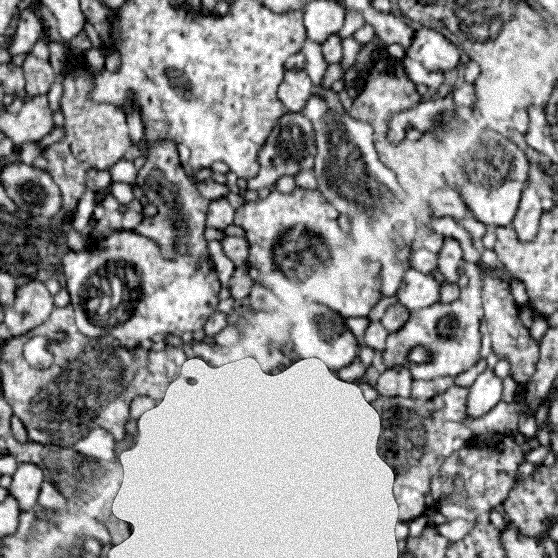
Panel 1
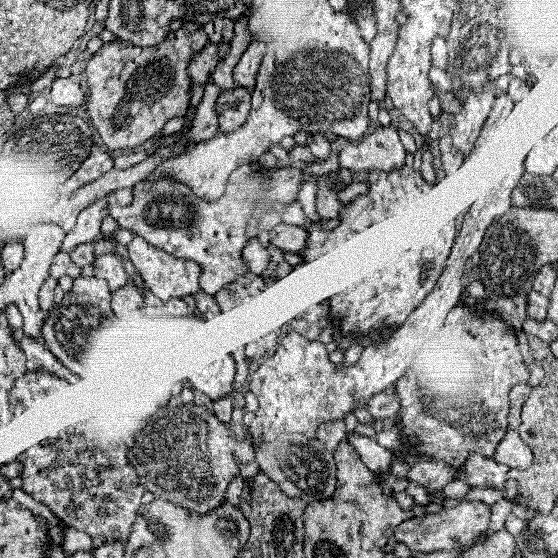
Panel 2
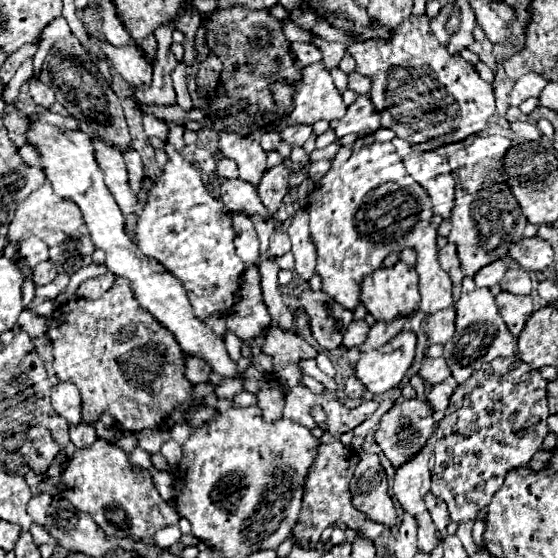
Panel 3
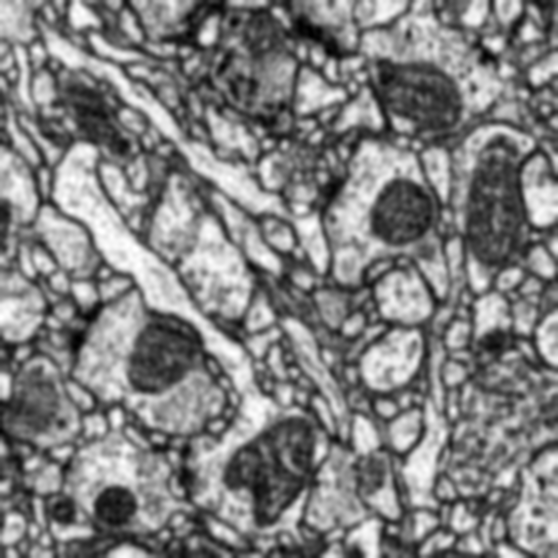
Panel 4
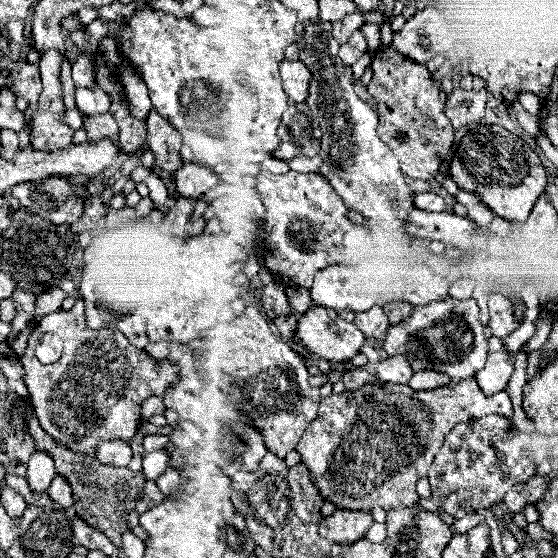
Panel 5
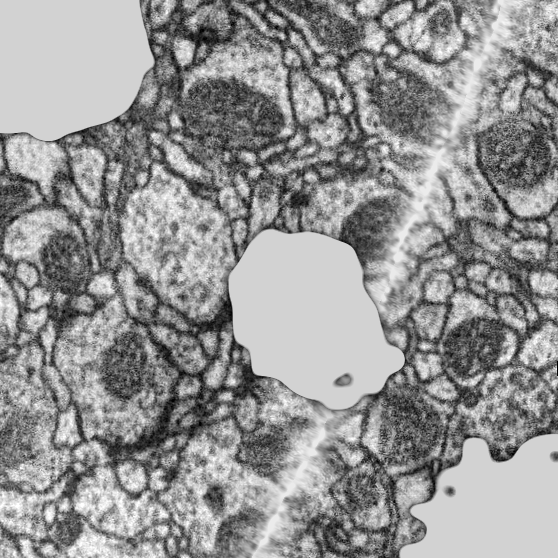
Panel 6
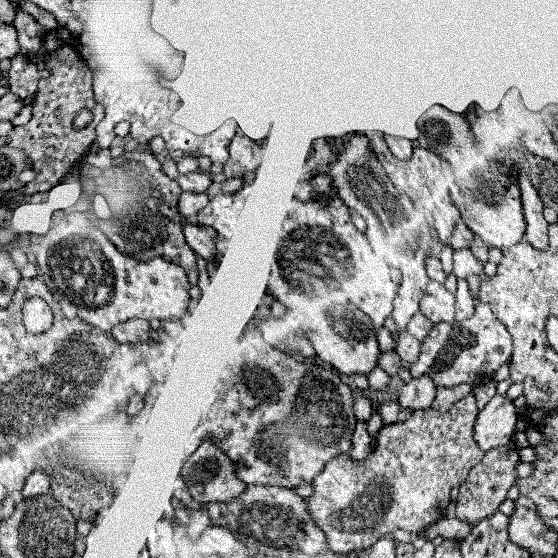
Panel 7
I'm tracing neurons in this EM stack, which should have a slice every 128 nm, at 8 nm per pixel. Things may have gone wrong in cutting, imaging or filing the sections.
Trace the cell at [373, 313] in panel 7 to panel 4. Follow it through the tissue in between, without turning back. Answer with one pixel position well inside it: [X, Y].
[402, 296]

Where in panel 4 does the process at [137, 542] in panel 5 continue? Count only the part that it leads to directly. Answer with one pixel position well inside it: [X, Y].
[125, 492]

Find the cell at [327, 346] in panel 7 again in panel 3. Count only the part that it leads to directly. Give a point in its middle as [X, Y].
[379, 370]

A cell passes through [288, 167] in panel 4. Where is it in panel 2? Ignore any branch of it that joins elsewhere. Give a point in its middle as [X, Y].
[281, 182]

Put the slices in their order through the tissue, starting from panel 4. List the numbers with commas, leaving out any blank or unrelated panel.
4, 3, 6, 2, 5, 1, 7

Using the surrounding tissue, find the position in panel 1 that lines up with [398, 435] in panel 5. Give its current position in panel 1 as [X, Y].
[404, 442]

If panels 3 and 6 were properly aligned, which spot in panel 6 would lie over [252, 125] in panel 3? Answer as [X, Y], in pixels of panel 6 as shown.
[243, 124]

